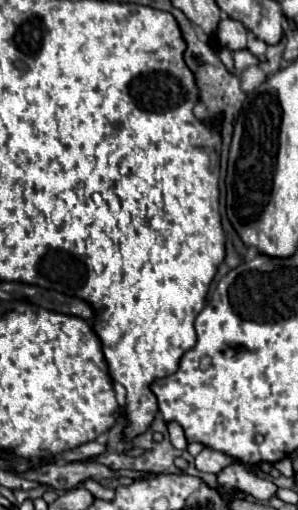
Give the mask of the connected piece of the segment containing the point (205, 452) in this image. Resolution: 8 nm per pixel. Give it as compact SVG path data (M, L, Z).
M203 448L197 456L195 456L195 468L201 472L221 472L227 464L235 462L231 456L225 456L223 452L213 452L211 448Z

